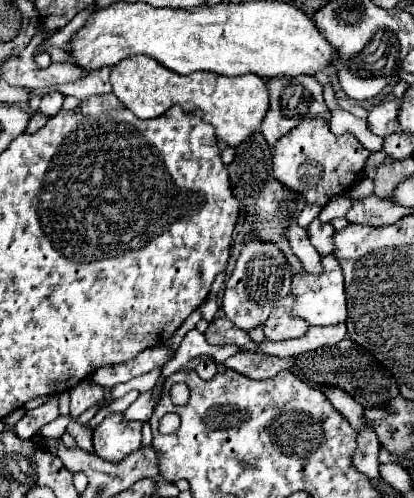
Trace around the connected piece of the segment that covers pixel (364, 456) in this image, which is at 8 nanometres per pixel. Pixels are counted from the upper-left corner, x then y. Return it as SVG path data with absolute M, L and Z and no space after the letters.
M364 428L358 432L358 450L354 454L354 466L362 470L372 480L382 480L380 476L380 442L372 428Z

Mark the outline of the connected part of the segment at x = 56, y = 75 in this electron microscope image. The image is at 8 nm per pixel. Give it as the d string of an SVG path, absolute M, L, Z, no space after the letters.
M38 32L30 41L26 50L18 54L18 58L12 58L2 66L2 78L16 88L36 90L36 88L50 88L58 84L68 84L84 78L88 70L74 66L74 64L50 64L48 68L38 68L34 62L34 50L37 49L45 34Z

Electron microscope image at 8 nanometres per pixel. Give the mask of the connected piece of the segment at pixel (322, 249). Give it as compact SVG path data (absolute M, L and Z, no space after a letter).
M316 218L308 226L308 236L320 254L334 254L334 234L336 230L332 224L322 224Z

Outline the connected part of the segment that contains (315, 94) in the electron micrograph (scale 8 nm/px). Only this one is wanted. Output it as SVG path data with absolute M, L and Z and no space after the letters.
M298 76L298 78L274 78L268 82L268 90L270 90L270 110L266 112L266 122L262 122L260 132L266 138L266 142L270 144L270 148L276 146L276 142L290 132L292 128L296 128L306 118L324 118L330 120L330 110L324 104L322 98L322 84L316 78L306 78L306 76Z

